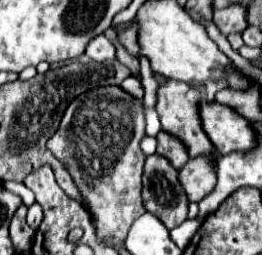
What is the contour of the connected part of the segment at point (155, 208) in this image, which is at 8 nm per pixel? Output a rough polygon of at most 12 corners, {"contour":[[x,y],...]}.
{"contour":[[156,153],[144,163],[146,211],[166,229],[186,221],[178,171]]}

